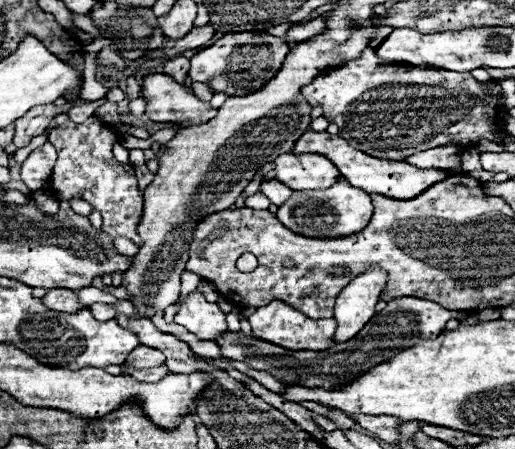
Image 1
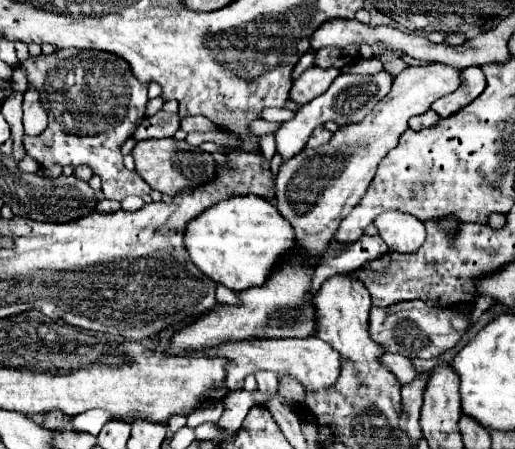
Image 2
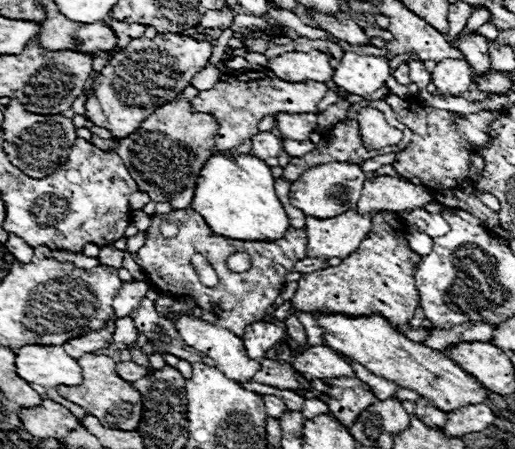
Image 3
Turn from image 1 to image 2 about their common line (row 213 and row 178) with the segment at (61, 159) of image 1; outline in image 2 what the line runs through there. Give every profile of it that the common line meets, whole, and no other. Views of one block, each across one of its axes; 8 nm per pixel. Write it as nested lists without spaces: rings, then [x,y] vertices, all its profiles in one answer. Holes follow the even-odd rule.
[[[82,50],[70,58],[62,58],[60,52],[52,52],[28,56],[24,62],[20,62],[20,68],[26,72],[28,86],[40,92],[40,104],[48,114],[48,128],[42,134],[23,137],[23,146],[28,156],[32,156],[44,168],[56,164],[70,168],[78,168],[82,164],[90,166],[92,172],[102,178],[102,192],[108,200],[124,200],[132,194],[142,198],[150,194],[150,186],[136,172],[124,168],[124,156],[120,152],[120,146],[134,134],[136,126],[142,122],[148,104],[148,86],[136,80],[130,64],[124,58],[102,50]]]

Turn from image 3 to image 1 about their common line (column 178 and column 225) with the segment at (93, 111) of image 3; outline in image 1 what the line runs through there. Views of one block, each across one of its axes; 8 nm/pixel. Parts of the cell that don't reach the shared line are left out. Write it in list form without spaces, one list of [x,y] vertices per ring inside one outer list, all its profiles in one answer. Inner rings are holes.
[[[242,32],[242,34],[224,34],[224,38],[216,40],[214,46],[198,52],[190,62],[188,76],[194,82],[206,82],[214,88],[214,92],[226,92],[226,96],[244,96],[252,94],[268,82],[276,70],[280,70],[290,46],[284,38],[276,38],[268,32]]]

